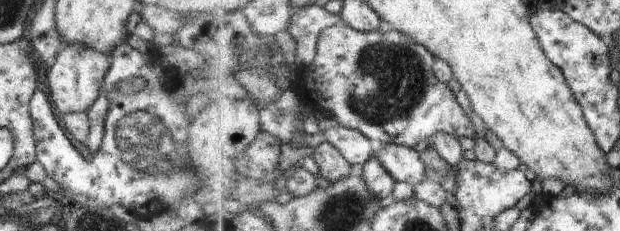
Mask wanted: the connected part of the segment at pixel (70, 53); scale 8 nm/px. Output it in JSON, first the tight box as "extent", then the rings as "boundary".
{"extent":[46,44,112,115],"boundary":[[[68,44],[55,59],[54,65],[49,66],[46,78],[50,85],[50,96],[54,106],[62,115],[84,113],[88,111],[96,98],[102,92],[102,82],[110,68],[112,54],[100,54],[90,46]]]}

